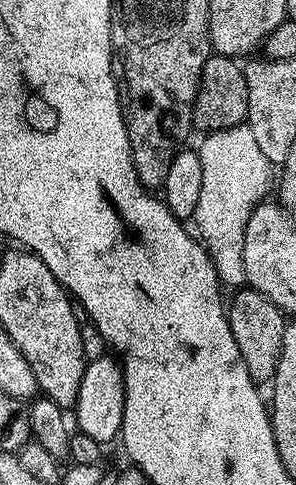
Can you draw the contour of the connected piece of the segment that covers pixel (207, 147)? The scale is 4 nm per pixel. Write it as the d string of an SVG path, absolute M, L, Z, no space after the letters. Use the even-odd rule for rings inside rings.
M247 122L206 133L197 145L201 158L201 198L197 198L197 210L193 228L198 239L211 256L219 275L220 285L231 290L246 285L245 278L245 226L249 214L264 203L267 191L272 191L273 165L261 154L256 137ZM228 284L228 285L227 285Z

